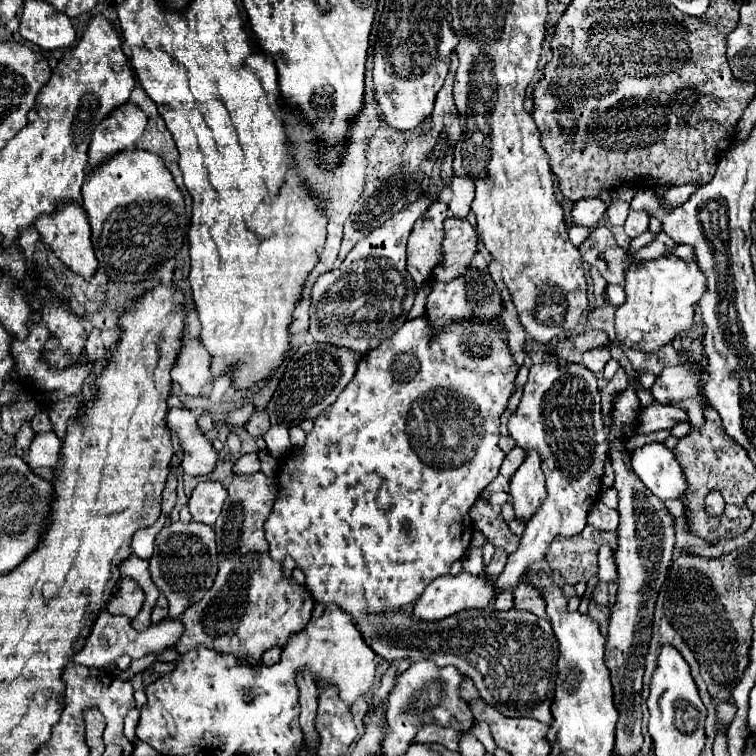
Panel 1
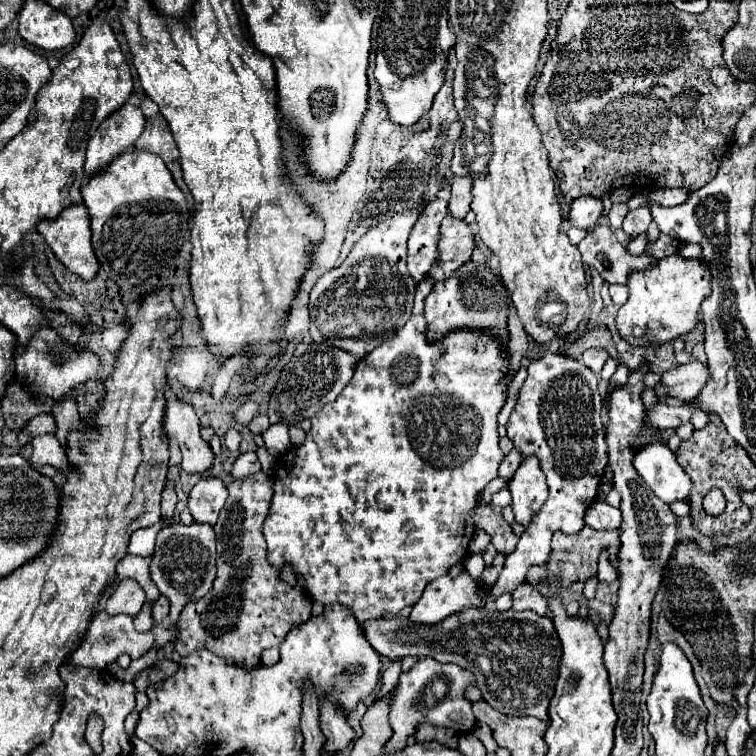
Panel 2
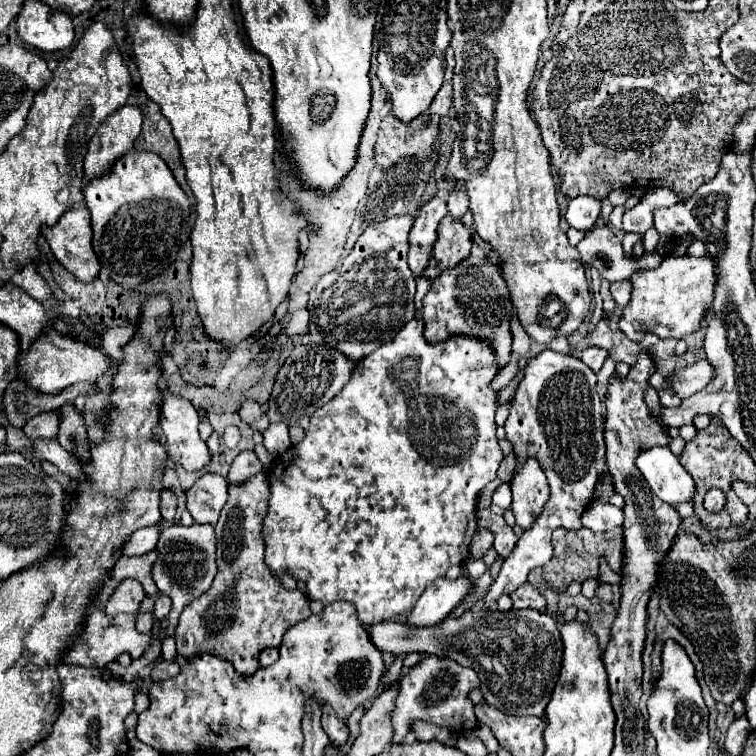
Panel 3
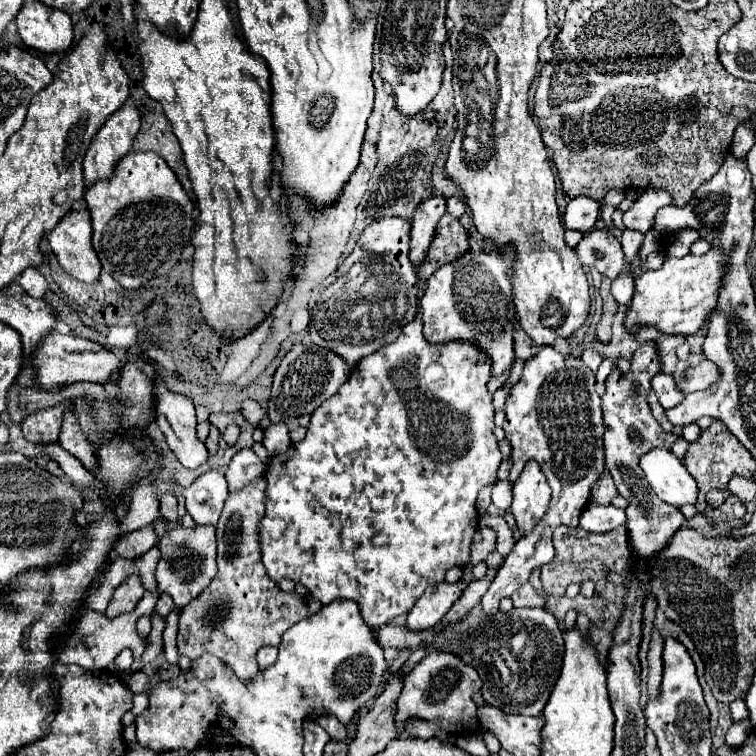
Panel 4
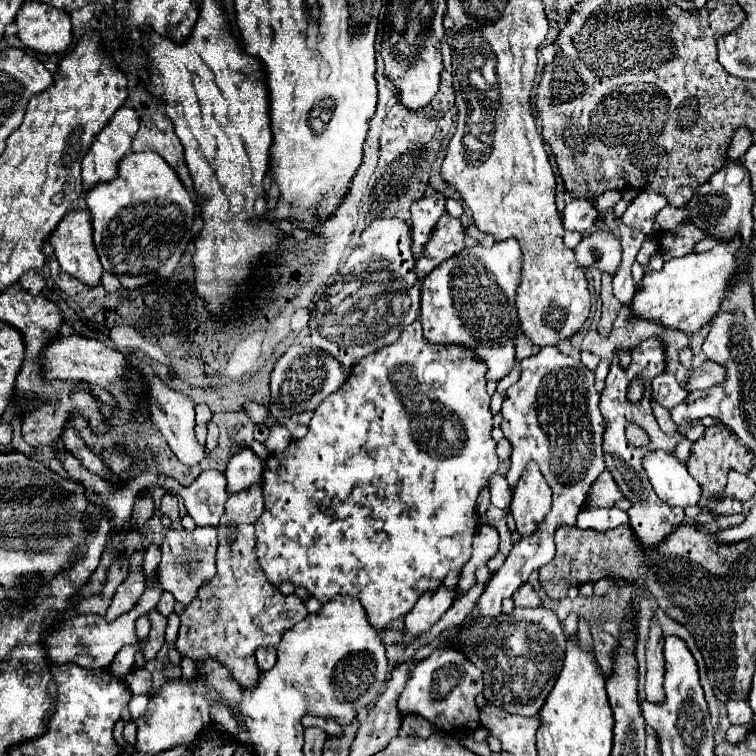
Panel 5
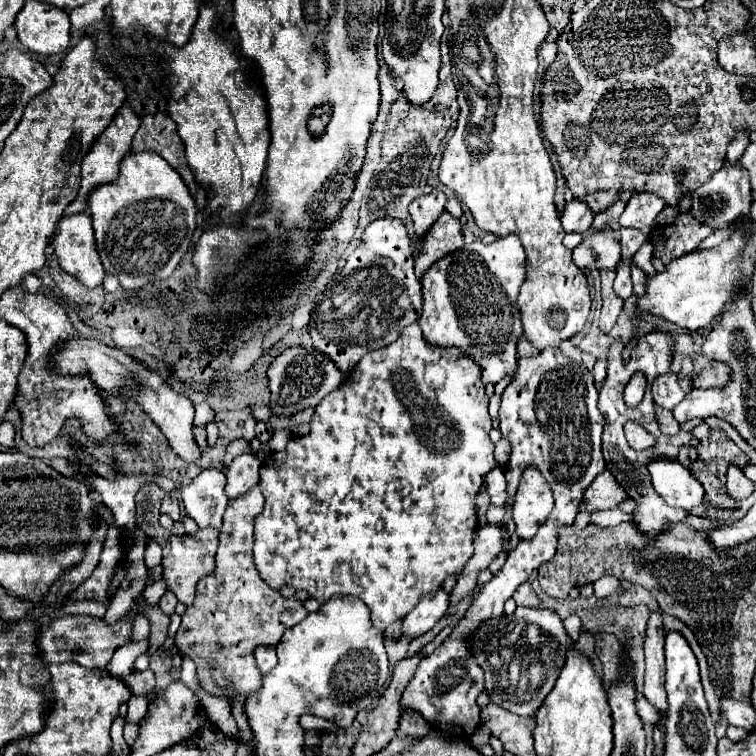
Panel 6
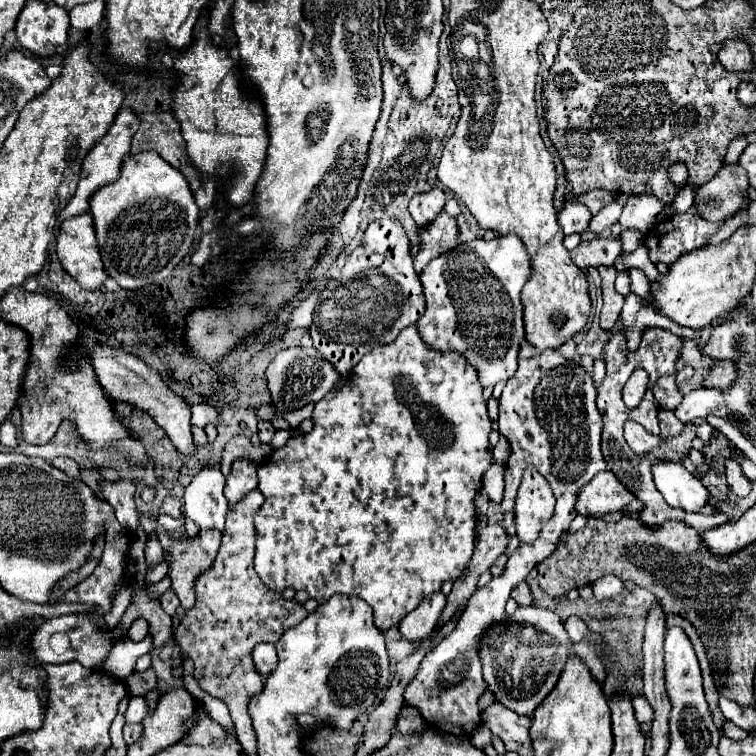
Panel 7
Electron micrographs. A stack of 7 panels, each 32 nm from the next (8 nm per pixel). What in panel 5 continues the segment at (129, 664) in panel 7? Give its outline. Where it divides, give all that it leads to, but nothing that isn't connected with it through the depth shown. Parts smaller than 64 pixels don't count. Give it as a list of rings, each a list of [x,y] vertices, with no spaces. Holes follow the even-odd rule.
[[[124,646],[124,648],[116,654],[116,658],[114,658],[112,666],[110,666],[110,672],[116,674],[116,678],[124,678],[126,674],[132,672],[130,668],[134,666],[134,652],[136,652],[136,648],[138,648],[138,646]]]

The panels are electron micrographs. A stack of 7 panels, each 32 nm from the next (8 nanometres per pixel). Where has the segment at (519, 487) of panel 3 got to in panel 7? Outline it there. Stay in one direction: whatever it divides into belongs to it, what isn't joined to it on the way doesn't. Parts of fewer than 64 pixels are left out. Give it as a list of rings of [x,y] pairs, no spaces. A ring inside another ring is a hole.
[[[528,468],[522,476],[522,484],[518,488],[514,520],[516,520],[516,536],[520,542],[534,542],[538,538],[540,528],[552,518],[554,512],[554,494],[550,484],[536,472]]]

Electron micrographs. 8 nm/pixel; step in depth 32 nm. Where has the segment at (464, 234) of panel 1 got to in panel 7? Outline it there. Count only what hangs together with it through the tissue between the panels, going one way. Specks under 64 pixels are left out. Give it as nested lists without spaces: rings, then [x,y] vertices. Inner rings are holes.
[[[440,212],[432,224],[422,228],[418,232],[418,240],[420,240],[420,250],[414,258],[416,274],[420,274],[430,260],[434,260],[444,252],[450,252],[462,242],[458,236],[458,222],[448,212]]]

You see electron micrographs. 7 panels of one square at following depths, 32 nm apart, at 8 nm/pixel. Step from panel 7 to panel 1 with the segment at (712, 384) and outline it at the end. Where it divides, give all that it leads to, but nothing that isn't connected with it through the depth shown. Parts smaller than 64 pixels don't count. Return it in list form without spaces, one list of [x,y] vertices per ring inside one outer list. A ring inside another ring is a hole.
[[[678,364],[668,366],[660,372],[656,382],[650,386],[650,392],[656,402],[660,404],[674,404],[686,398],[692,398],[700,392],[706,374],[696,368],[696,364]]]

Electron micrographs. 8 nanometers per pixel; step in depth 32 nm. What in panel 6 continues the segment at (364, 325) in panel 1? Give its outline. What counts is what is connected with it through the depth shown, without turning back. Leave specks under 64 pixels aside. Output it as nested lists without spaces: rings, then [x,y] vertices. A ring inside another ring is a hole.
[[[378,218],[368,226],[368,232],[362,234],[360,246],[348,256],[344,268],[332,282],[326,286],[322,294],[316,296],[316,304],[310,318],[310,336],[314,346],[330,356],[338,368],[348,374],[356,362],[374,348],[392,344],[404,326],[416,322],[422,312],[422,286],[414,274],[414,258],[412,258],[412,240],[408,238],[408,230],[400,220]]]

